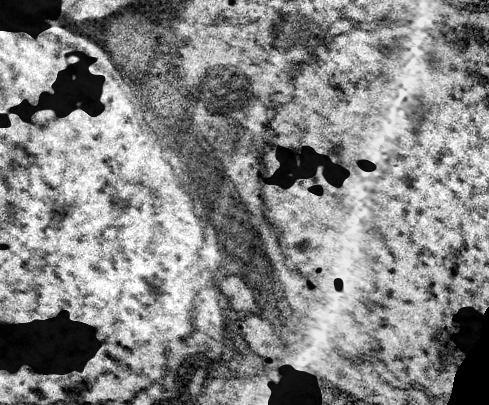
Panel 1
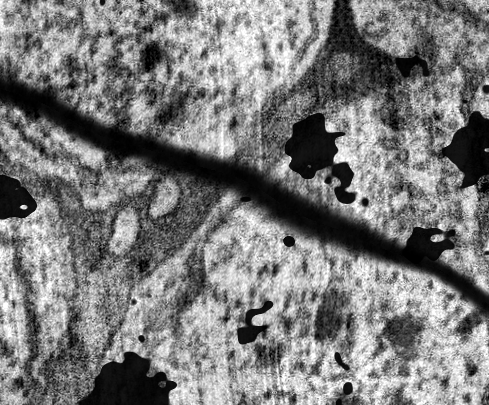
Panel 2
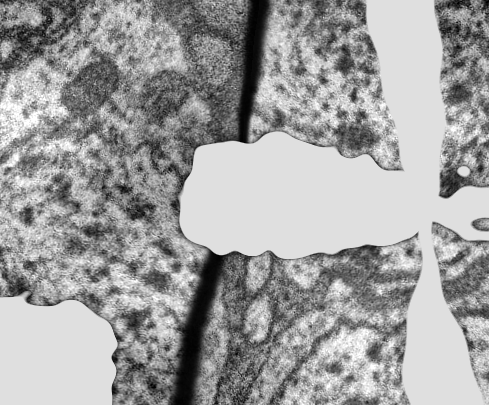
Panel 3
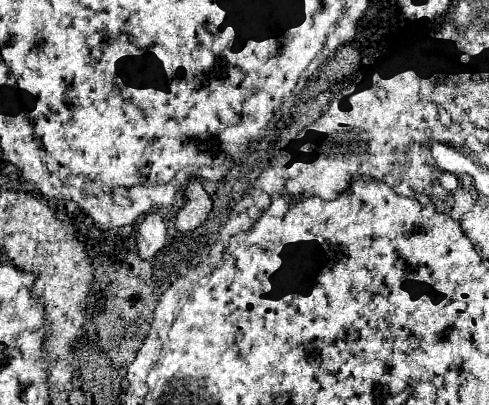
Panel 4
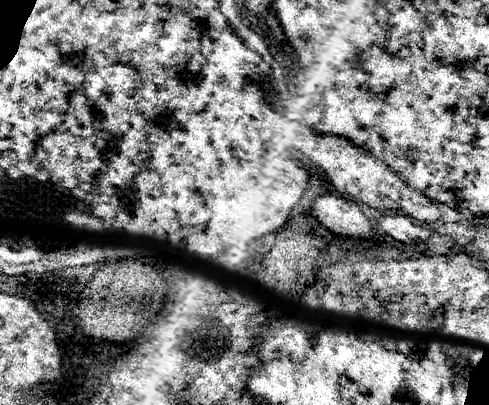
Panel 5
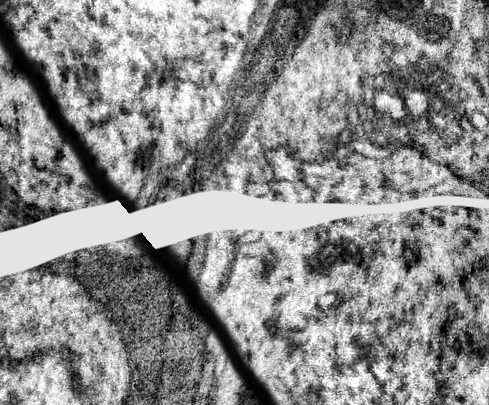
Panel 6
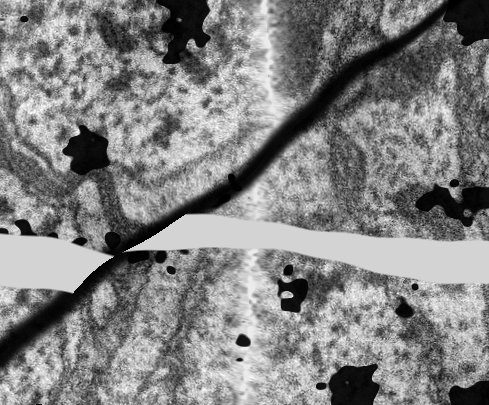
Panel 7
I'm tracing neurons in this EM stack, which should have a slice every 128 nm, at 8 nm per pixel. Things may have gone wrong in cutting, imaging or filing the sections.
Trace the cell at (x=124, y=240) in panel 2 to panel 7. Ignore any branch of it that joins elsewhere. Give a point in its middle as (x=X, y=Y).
(x=103, y=299)

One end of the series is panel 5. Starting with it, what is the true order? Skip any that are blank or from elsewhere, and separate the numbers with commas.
5, 7, 3, 1, 2, 4, 6

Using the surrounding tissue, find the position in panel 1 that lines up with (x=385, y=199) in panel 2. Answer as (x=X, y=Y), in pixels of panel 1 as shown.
(x=255, y=31)

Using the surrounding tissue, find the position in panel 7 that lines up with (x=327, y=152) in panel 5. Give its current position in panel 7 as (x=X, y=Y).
(x=105, y=226)

